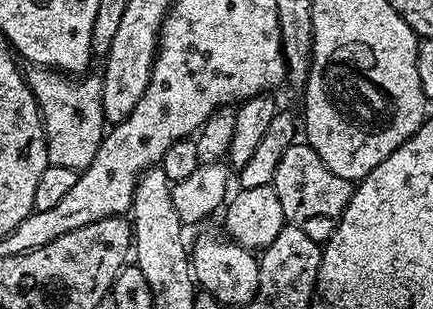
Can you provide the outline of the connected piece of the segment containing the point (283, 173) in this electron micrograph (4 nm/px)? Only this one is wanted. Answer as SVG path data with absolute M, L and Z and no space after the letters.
M300 140L293 142L290 148L286 148L286 152L282 152L282 160L278 160L278 168L270 185L282 203L285 223L307 228L309 236L315 239L325 233L320 222L327 218L339 220L343 216L354 189L353 183L347 182L342 176L334 176L334 172L330 172L326 164L322 164L322 156L318 156L312 146Z

